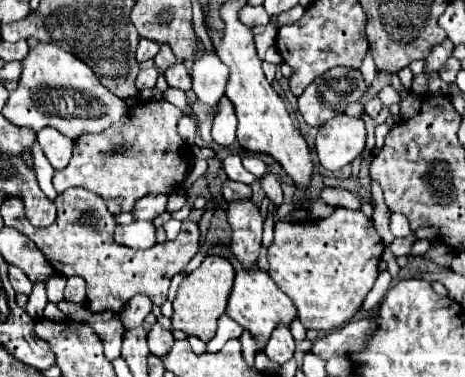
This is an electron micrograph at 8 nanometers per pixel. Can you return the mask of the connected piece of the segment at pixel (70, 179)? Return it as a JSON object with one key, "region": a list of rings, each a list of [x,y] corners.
{"region":[[[162,99],[134,103],[132,107],[128,107],[126,117],[122,117],[118,123],[114,123],[114,127],[108,127],[106,131],[102,131],[98,135],[82,135],[80,137],[80,143],[74,145],[74,155],[72,155],[72,161],[68,163],[68,167],[62,171],[56,171],[56,175],[54,175],[56,191],[62,193],[70,187],[84,187],[84,189],[100,195],[106,201],[106,207],[112,215],[130,211],[132,205],[144,195],[150,195],[150,193],[170,195],[170,191],[174,191],[184,181],[184,175],[190,167],[188,145],[176,131],[180,117],[182,117],[182,111]]]}

